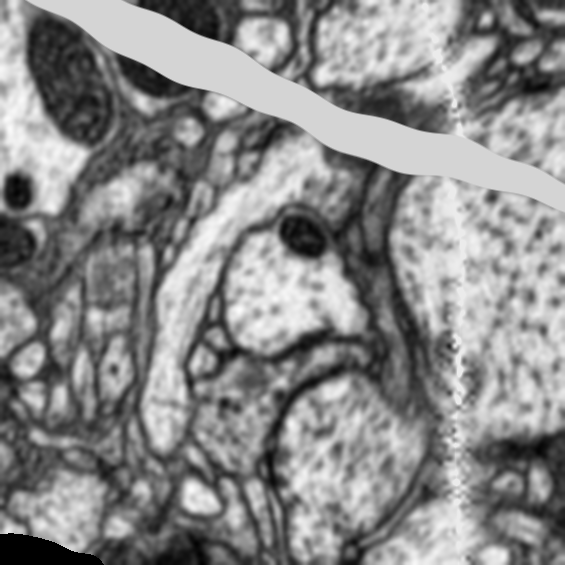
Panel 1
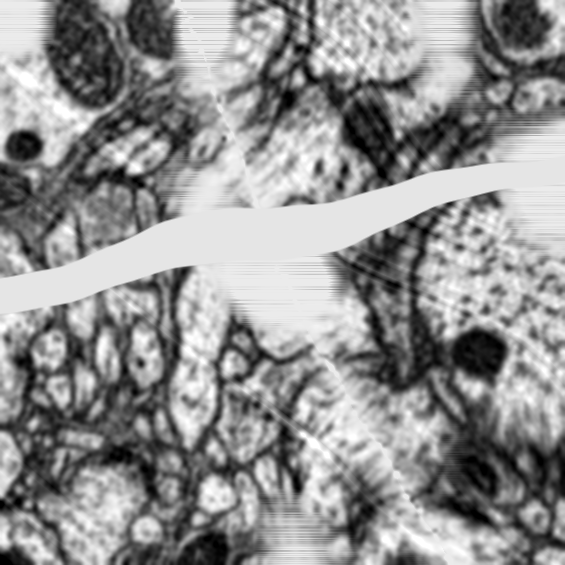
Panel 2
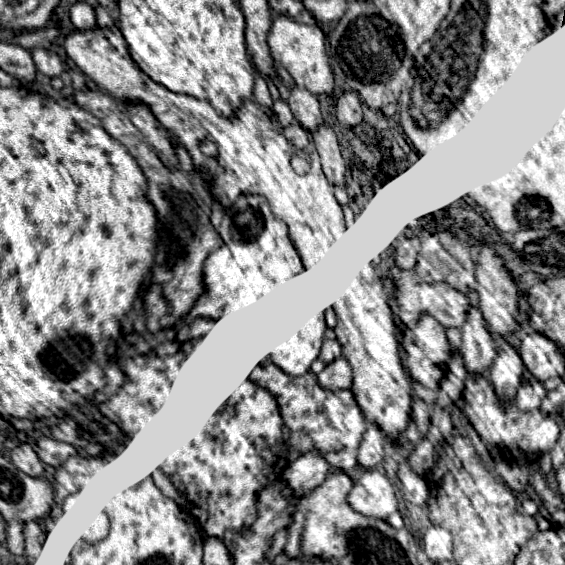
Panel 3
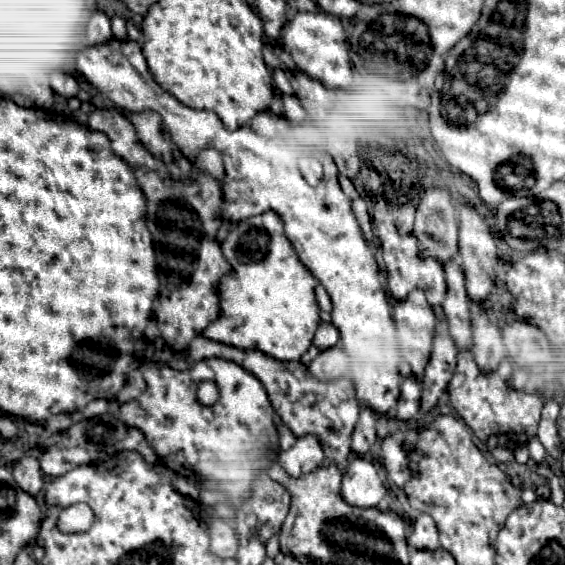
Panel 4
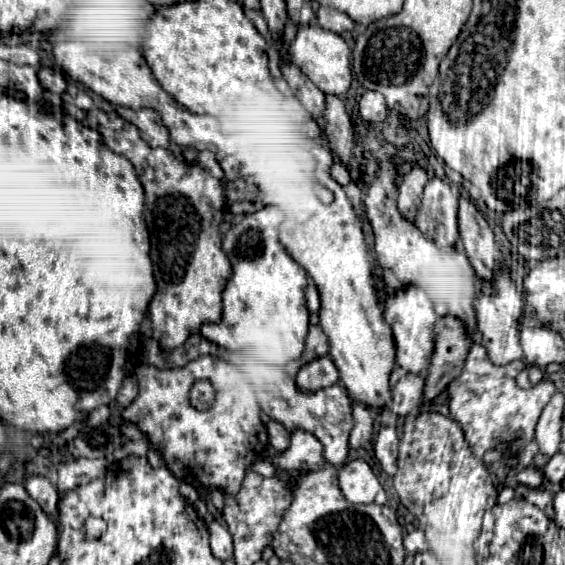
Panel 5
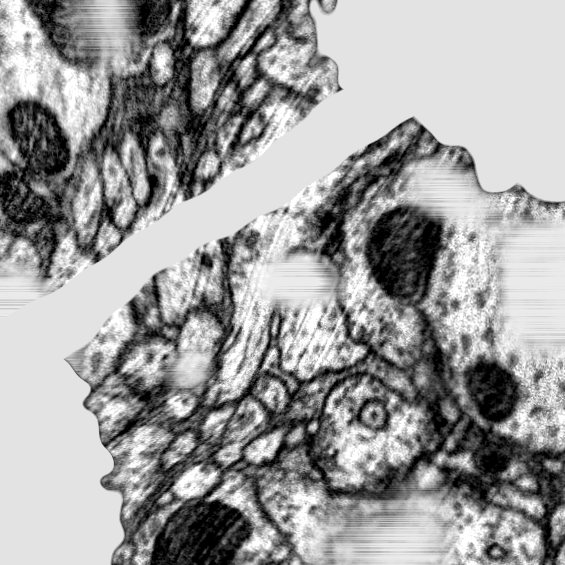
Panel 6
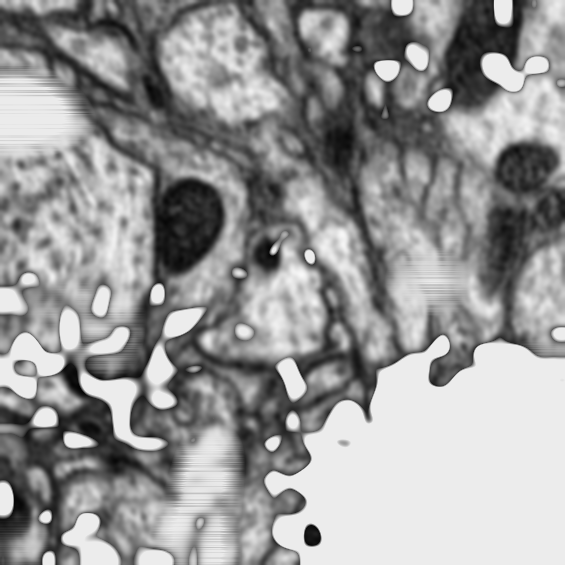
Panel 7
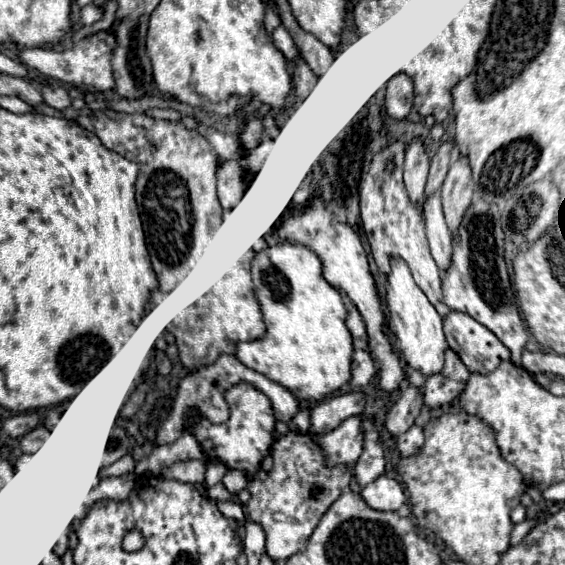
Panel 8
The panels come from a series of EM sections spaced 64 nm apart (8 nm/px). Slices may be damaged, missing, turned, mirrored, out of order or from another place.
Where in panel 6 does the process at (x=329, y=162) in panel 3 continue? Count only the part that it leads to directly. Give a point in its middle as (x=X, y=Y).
(x=204, y=72)

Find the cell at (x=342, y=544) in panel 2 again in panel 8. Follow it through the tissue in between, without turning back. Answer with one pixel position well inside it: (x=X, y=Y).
(x=255, y=546)

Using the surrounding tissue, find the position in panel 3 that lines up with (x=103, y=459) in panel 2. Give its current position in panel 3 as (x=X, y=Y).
(x=477, y=473)

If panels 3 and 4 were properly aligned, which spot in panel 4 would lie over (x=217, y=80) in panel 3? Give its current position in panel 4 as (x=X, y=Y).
(x=230, y=88)

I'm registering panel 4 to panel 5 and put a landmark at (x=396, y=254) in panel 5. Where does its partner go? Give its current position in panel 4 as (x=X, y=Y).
(x=398, y=257)

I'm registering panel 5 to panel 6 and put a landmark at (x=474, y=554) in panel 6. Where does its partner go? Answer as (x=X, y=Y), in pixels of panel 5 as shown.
(x=120, y=529)

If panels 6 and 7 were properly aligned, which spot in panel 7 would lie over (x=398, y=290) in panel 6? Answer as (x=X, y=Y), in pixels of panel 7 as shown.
(x=181, y=267)

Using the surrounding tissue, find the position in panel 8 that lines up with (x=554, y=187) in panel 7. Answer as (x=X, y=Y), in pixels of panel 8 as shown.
(x=521, y=194)

